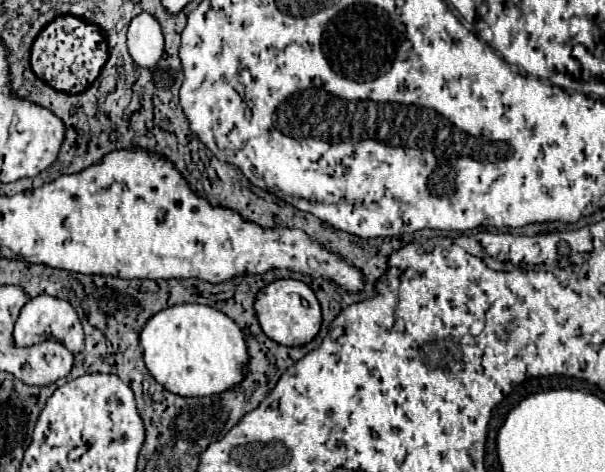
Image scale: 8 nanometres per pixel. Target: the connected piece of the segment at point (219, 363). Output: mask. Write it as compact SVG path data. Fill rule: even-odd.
M177 304L151 316L141 330L141 348L153 378L179 396L225 392L243 380L247 364L247 346L239 326L223 312L201 304Z

